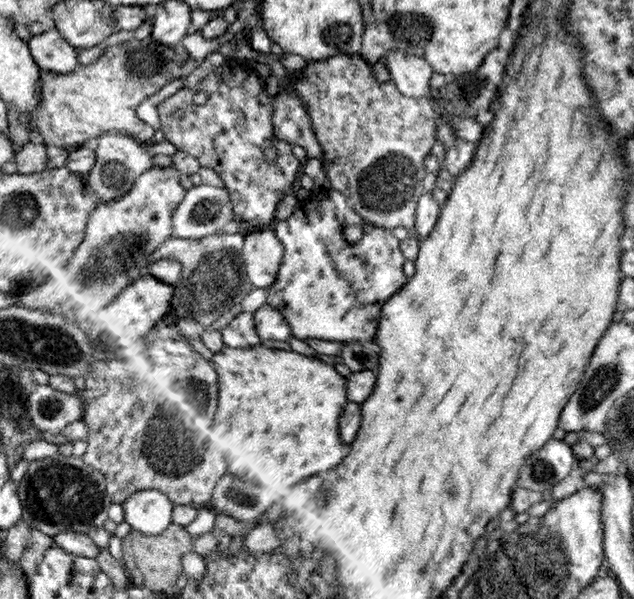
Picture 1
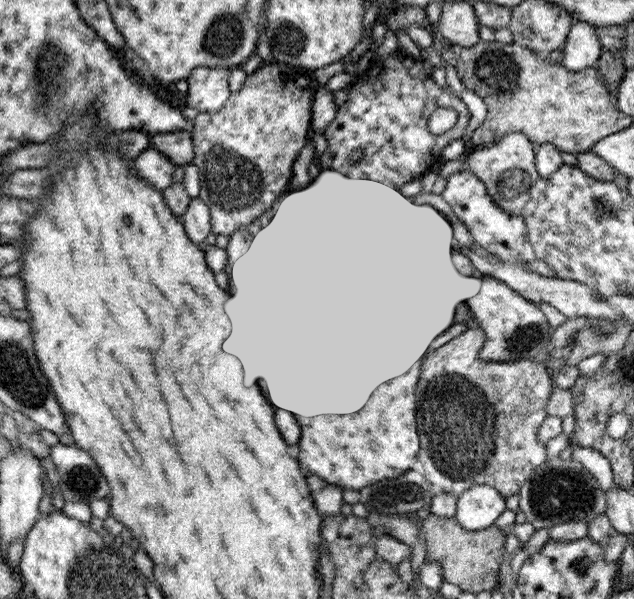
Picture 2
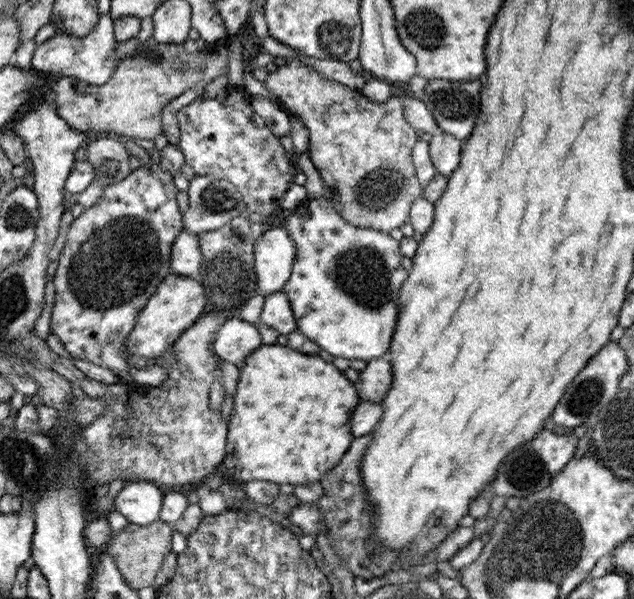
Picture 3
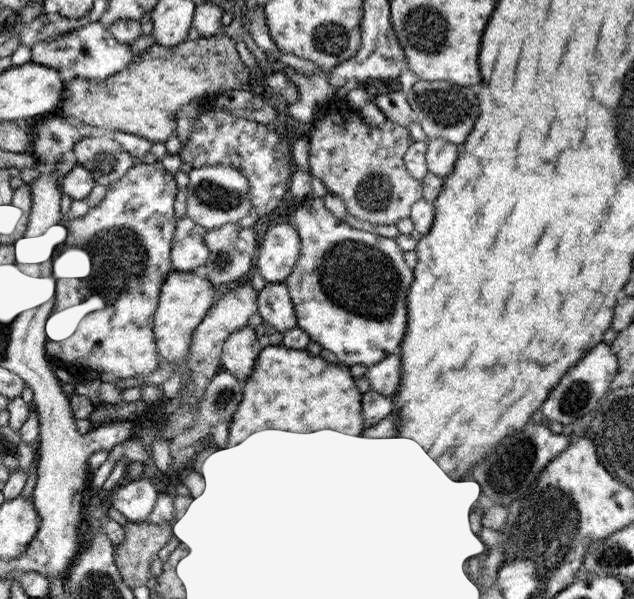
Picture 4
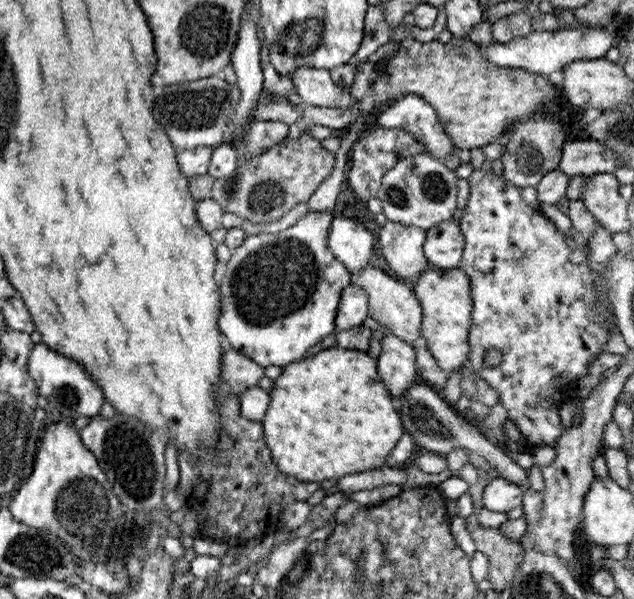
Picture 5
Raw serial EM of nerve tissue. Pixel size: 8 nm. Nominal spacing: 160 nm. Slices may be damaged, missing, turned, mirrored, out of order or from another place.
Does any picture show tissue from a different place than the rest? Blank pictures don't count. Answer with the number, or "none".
none

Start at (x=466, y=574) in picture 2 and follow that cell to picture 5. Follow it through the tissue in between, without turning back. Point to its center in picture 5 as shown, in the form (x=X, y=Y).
(x=504, y=556)

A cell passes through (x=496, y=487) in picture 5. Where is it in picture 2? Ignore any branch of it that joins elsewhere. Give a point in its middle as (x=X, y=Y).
(x=477, y=508)

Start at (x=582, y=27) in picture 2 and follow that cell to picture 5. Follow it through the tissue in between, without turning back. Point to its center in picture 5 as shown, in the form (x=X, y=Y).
(x=542, y=53)

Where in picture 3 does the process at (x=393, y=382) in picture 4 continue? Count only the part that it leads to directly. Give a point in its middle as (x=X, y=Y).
(x=377, y=377)

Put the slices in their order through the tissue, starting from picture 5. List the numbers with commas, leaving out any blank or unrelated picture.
5, 4, 3, 1, 2

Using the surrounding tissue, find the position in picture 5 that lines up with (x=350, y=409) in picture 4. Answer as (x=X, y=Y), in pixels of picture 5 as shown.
(x=283, y=409)

